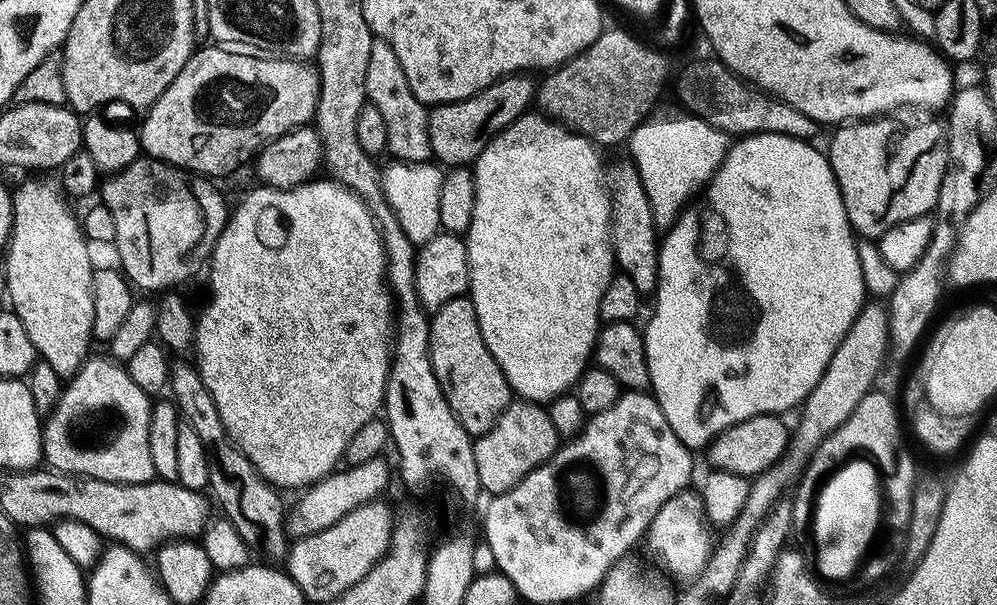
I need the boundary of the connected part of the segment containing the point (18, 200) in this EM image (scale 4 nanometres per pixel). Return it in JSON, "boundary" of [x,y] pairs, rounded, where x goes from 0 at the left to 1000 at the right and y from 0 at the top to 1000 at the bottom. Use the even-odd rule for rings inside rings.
{"boundary":[[[36,298],[12,317],[12,383],[8,388],[6,405],[8,418],[4,423],[4,469],[8,474],[11,514],[22,532],[26,552],[30,552],[30,565],[34,565],[37,590],[50,598],[54,618],[61,625],[71,625],[89,593],[88,574],[94,569],[94,435],[88,418],[90,403],[84,393],[84,379],[77,352],[75,357],[68,345],[69,332],[63,316],[55,302],[52,304]]]}

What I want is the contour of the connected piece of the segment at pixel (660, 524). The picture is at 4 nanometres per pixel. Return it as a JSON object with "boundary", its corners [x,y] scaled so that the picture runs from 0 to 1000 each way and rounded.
{"boundary":[[[687,810],[672,823],[664,836],[664,843],[656,850],[648,881],[648,901],[650,899],[655,922],[671,945],[669,950],[675,960],[678,957],[694,962],[704,949],[714,921],[716,889],[714,893],[710,878],[712,873],[708,864],[706,831],[697,812]]]}

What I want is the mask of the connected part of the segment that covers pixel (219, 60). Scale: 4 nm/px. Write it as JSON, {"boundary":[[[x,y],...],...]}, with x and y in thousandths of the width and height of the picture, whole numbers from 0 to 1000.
{"boundary":[[[213,76],[217,79],[198,78],[193,93],[183,109],[179,129],[171,136],[171,142],[164,154],[152,170],[152,177],[147,180],[144,207],[139,207],[138,223],[141,246],[153,264],[163,264],[166,271],[172,271],[178,281],[184,281],[190,288],[200,288],[210,294],[225,291],[228,284],[236,281],[240,271],[245,271],[254,263],[261,246],[273,231],[274,226],[282,225],[293,213],[304,212],[317,190],[319,162],[321,160],[321,114],[316,104],[308,99],[295,99],[292,96],[270,96],[265,89],[250,89],[245,83],[234,83],[229,76]]]}

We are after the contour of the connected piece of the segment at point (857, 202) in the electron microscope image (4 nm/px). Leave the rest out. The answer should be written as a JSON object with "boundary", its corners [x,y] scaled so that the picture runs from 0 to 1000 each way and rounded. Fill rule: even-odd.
{"boundary":[[[876,195],[866,202],[851,202],[840,210],[828,256],[843,309],[856,385],[867,393],[881,393],[897,374],[922,357],[930,357],[939,342],[941,314],[951,279],[951,215],[939,195],[927,195],[924,205],[906,212],[899,195]]]}

